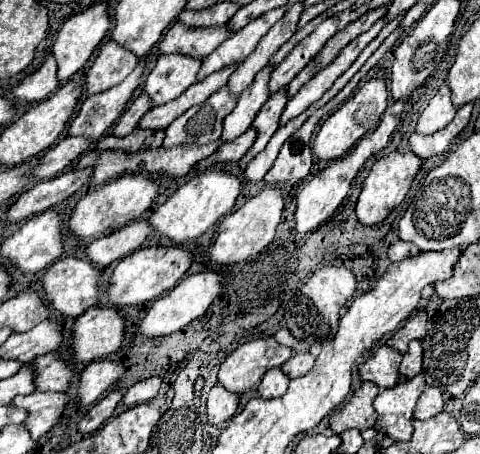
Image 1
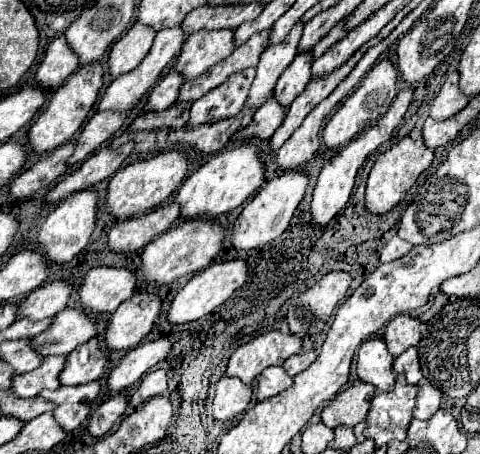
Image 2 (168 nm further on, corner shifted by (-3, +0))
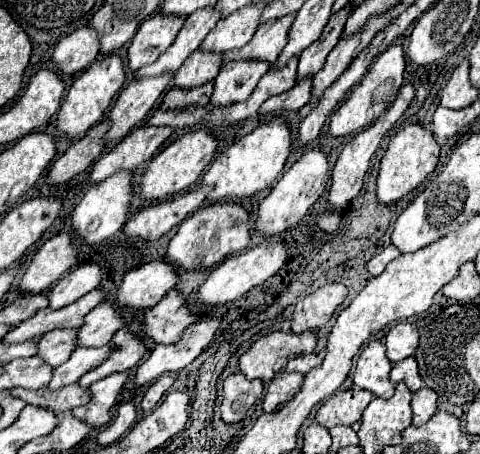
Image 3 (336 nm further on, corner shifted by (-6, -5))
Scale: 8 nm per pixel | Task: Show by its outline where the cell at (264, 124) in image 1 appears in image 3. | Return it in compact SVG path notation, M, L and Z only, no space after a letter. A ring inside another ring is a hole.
M345 7L343 11L335 13L329 23L325 25L323 33L319 35L317 41L313 41L299 57L299 67L297 67L297 81L305 79L305 77L313 77L321 71L325 57L329 55L329 51L335 47L335 43L339 41L339 35L343 31L343 25L349 17L349 7Z

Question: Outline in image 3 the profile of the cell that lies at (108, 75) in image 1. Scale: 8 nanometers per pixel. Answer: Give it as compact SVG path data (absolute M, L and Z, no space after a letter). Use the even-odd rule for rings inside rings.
M157 13L145 19L127 49L129 67L135 71L143 65L151 65L173 43L183 21L185 17L161 17Z

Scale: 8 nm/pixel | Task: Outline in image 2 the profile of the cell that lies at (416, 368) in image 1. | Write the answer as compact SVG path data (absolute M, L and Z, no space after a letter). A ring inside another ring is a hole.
M408 348L404 354L400 354L400 356L394 360L392 370L404 374L408 384L418 384L418 380L422 378L422 370L420 370L420 362L418 362L418 352L416 352L416 348Z

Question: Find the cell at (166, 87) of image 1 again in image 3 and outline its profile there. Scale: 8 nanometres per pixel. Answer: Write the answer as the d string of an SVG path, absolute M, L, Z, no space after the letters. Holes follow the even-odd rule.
M249 5L231 13L231 17L221 19L203 39L201 49L213 53L227 53L247 45L259 25L259 15L263 7L265 5Z

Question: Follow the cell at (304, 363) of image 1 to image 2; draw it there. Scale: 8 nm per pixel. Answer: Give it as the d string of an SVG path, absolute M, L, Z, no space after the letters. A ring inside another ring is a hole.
M308 350L308 352L300 352L300 354L290 356L282 366L290 376L296 376L298 372L306 370L314 360L316 360L316 350Z

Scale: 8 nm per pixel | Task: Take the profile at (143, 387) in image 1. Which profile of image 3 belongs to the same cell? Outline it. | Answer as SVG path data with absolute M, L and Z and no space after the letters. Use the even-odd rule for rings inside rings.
M169 375L159 377L159 379L147 389L147 393L143 395L141 409L143 409L143 411L151 411L151 409L163 399L163 395L171 389L171 385L173 385L173 377L169 377Z

